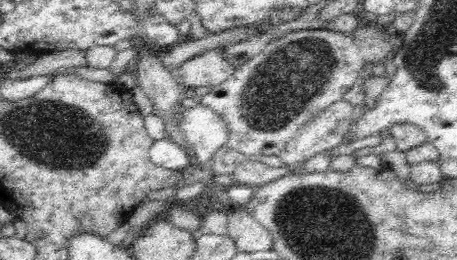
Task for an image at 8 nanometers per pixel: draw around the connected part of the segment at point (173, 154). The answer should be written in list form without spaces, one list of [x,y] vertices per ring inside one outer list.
[[[169,139],[154,140],[149,149],[151,162],[174,171],[187,173],[193,164],[193,158],[179,145]]]

